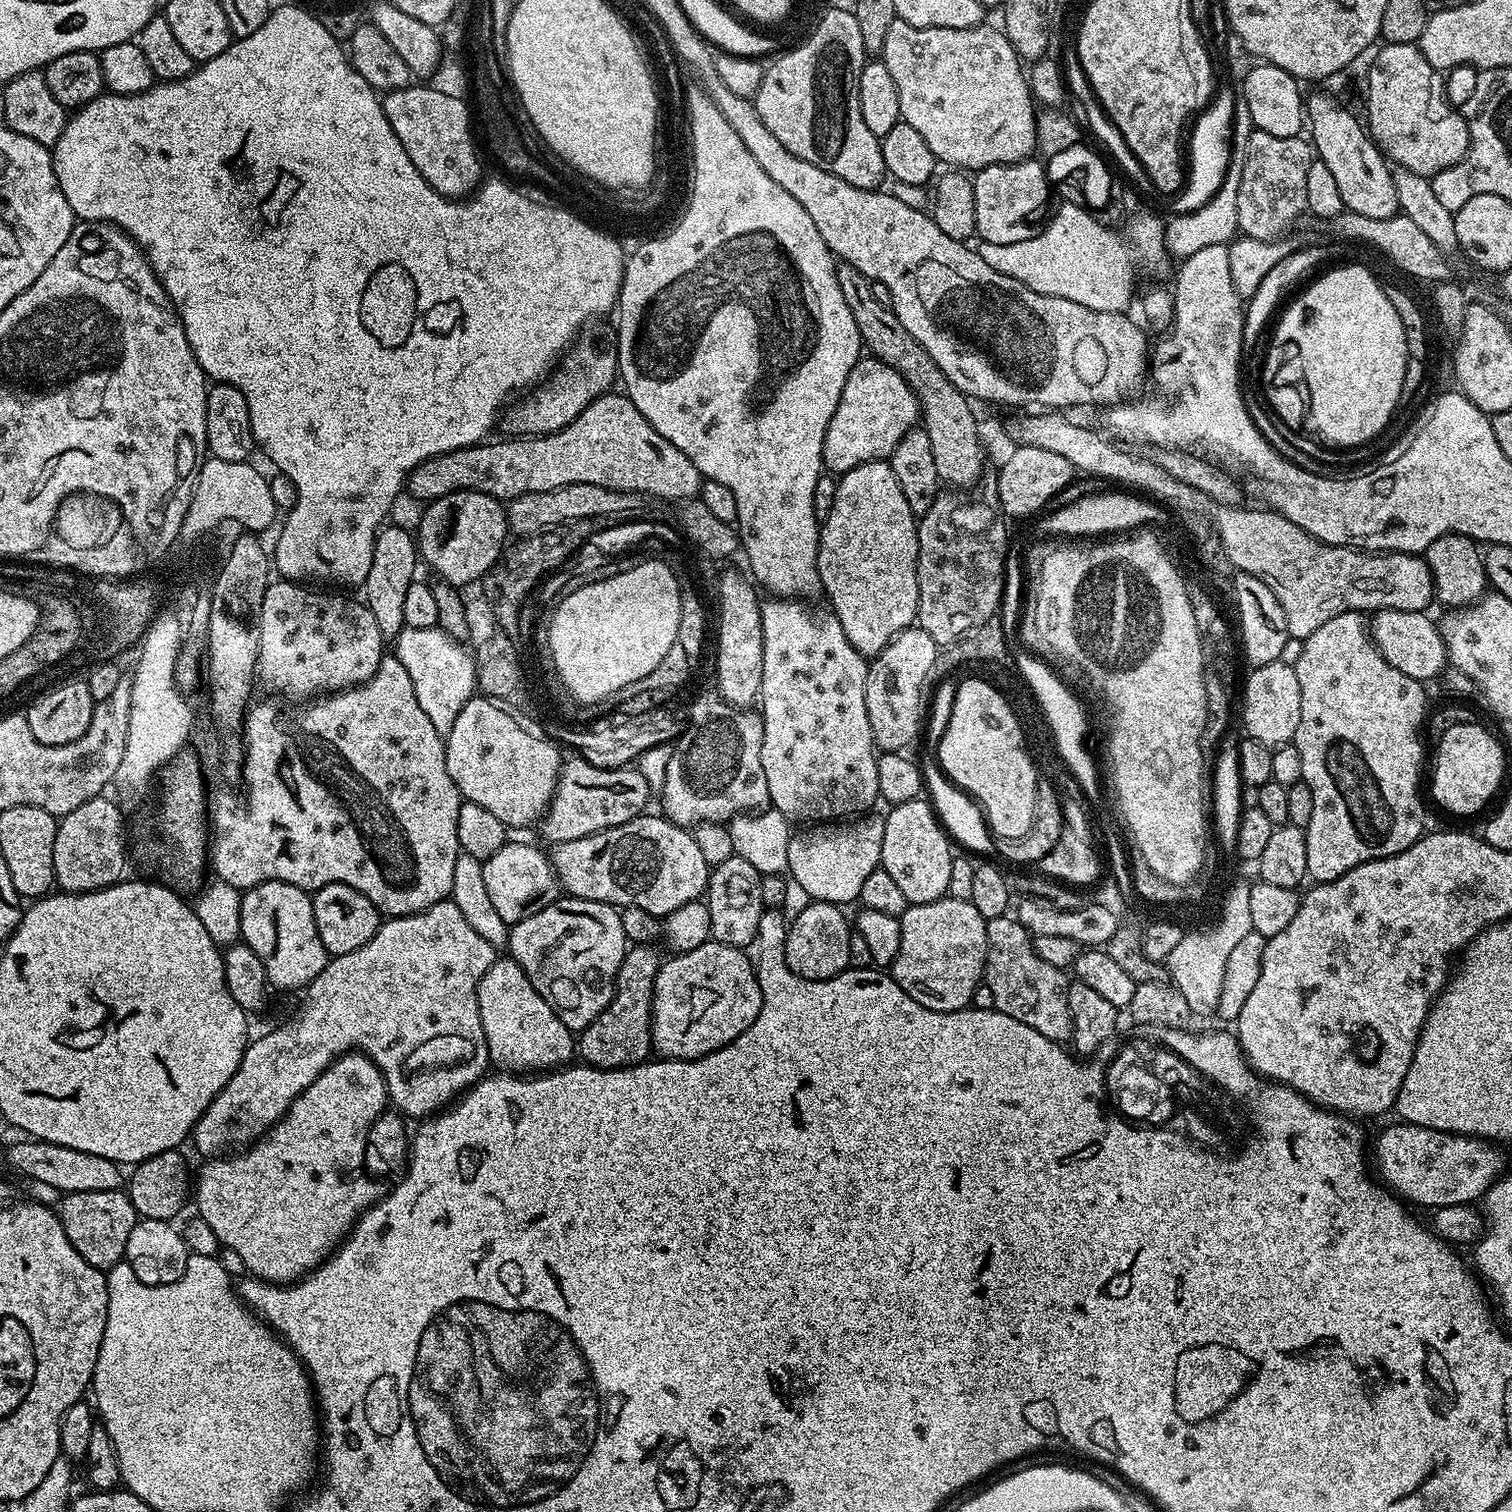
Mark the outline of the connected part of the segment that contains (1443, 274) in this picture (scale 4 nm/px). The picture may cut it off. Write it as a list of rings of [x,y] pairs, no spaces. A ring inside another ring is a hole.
[[[1347,210],[1340,213],[1334,221],[1334,227],[1344,232],[1348,240],[1361,240],[1364,244],[1373,244],[1386,259],[1400,272],[1413,276],[1416,280],[1432,280],[1431,282],[1444,282],[1449,279],[1449,257],[1430,240],[1425,232],[1417,227],[1417,223],[1403,214],[1390,218],[1365,218],[1363,214],[1354,214]]]

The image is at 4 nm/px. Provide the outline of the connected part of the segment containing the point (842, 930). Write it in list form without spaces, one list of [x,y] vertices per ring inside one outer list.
[[[812,900],[797,917],[790,920],[784,933],[782,955],[791,972],[807,980],[829,980],[849,967],[853,929],[844,912],[839,904]]]

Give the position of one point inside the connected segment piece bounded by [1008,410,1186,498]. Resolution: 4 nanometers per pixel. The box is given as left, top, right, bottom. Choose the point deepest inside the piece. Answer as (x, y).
(1087, 451)

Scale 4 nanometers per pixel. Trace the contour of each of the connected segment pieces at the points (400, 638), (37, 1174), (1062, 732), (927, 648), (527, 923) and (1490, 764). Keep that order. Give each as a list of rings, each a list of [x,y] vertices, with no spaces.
[[[401,628],[399,634],[394,637],[394,654],[402,666],[406,666],[406,674],[410,674],[410,682],[414,682],[414,694],[418,698],[418,706],[426,713],[426,718],[434,722],[434,730],[438,734],[447,737],[449,730],[454,726],[454,718],[462,714],[462,706],[471,700],[476,687],[476,658],[471,651],[463,648],[461,641],[445,632],[443,628],[427,628],[426,630],[414,630],[413,628]]]
[[[20,1138],[17,1144],[12,1144],[8,1148],[8,1164],[16,1172],[28,1176],[29,1181],[46,1182],[49,1186],[54,1186],[61,1192],[89,1192],[90,1190],[117,1190],[121,1187],[120,1172],[121,1165],[106,1158],[98,1158],[98,1154],[86,1154],[86,1150],[70,1150],[70,1146],[58,1146],[45,1140],[35,1138]]]
[[[1032,652],[1013,653],[1012,660],[1024,678],[1030,684],[1034,698],[1042,710],[1047,726],[1052,732],[1054,744],[1073,778],[1080,786],[1083,799],[1089,803],[1102,798],[1102,784],[1097,761],[1094,762],[1086,748],[1086,716],[1069,688],[1052,672],[1051,668]]]
[[[918,626],[903,628],[898,635],[889,642],[878,655],[871,657],[868,673],[866,674],[866,714],[870,714],[870,730],[872,741],[875,742],[880,752],[899,752],[907,749],[907,744],[912,744],[922,732],[922,721],[926,716],[926,696],[924,688],[928,684],[930,666],[934,666],[934,658],[938,645],[926,630]]]
[[[558,898],[550,906],[511,925],[506,952],[522,966],[530,986],[546,998],[546,1006],[574,1034],[583,1032],[611,1002],[616,975],[630,947],[620,912],[613,905]]]
[[[1479,722],[1450,726],[1441,734],[1436,743],[1436,761],[1432,764],[1432,796],[1440,808],[1453,812],[1456,816],[1472,816],[1488,804],[1488,799],[1501,791],[1500,783],[1504,780],[1504,748],[1496,741],[1492,732],[1487,732]]]

